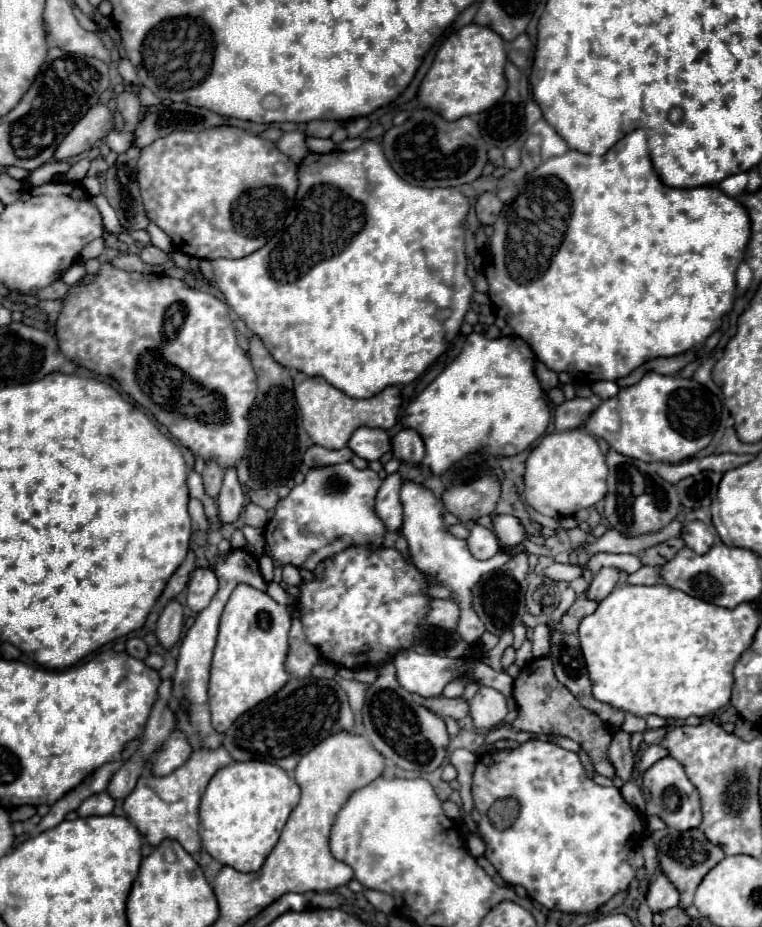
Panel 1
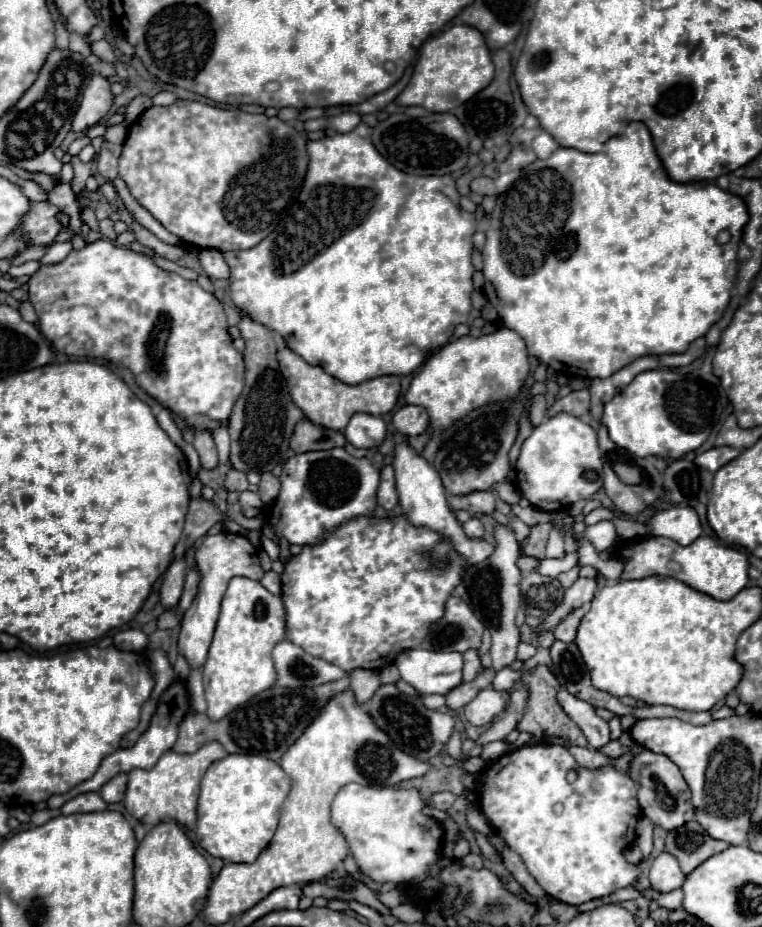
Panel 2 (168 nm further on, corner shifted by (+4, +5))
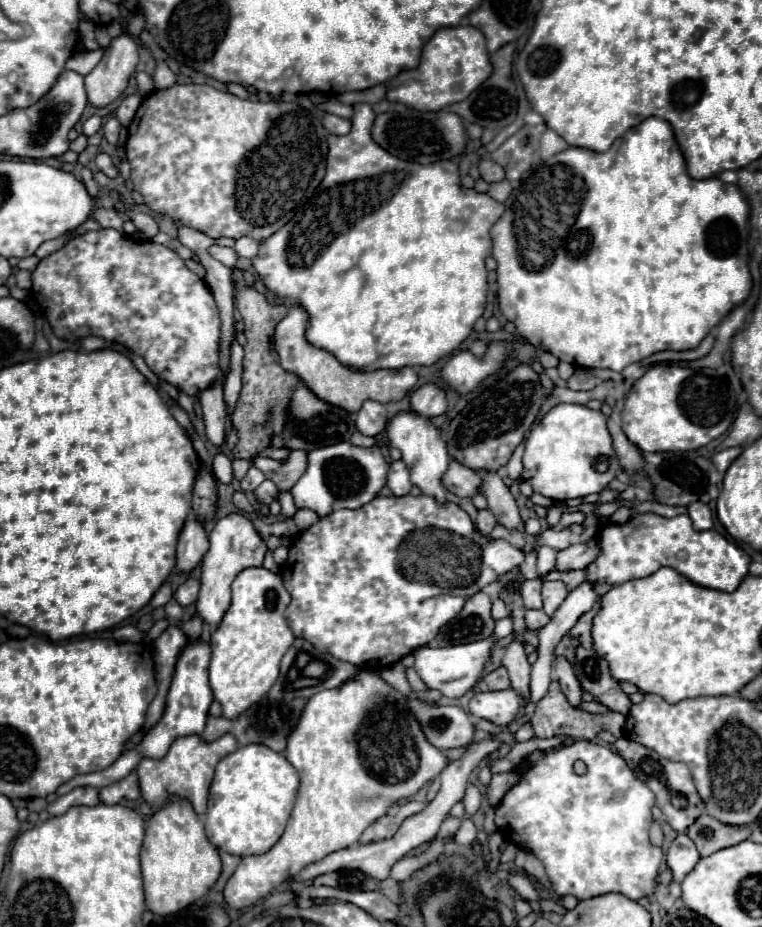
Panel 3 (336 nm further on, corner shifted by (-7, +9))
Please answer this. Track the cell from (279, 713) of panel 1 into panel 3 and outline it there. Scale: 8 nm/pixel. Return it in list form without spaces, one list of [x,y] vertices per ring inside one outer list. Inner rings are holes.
[[[263,698],[261,702],[253,704],[247,712],[243,712],[239,718],[233,718],[233,720],[223,718],[223,716],[219,716],[219,718],[209,716],[201,738],[203,738],[203,742],[213,742],[215,738],[221,738],[223,734],[233,734],[241,746],[265,744],[267,748],[271,748],[275,752],[283,752],[291,730],[299,722],[299,714],[303,712],[305,702],[307,702],[305,698],[295,698],[295,702],[271,702],[269,698]]]

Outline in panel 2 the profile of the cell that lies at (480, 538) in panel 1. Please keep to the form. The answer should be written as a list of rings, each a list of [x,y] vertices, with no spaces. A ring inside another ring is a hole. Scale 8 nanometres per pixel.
[[[474,516],[474,518],[470,518],[468,522],[464,522],[462,524],[462,528],[464,528],[464,532],[466,532],[466,536],[468,538],[482,538],[482,534],[484,534],[484,528],[482,528],[482,522]]]

